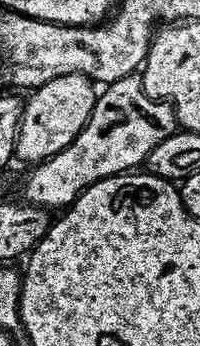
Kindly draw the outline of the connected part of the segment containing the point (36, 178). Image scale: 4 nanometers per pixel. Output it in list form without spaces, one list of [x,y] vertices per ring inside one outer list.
[[[133,74],[107,85],[97,95],[96,105],[86,126],[58,154],[35,165],[24,184],[23,199],[45,210],[67,209],[89,184],[136,170],[147,161],[150,150],[177,131],[172,105],[152,100],[144,93],[139,75]]]

